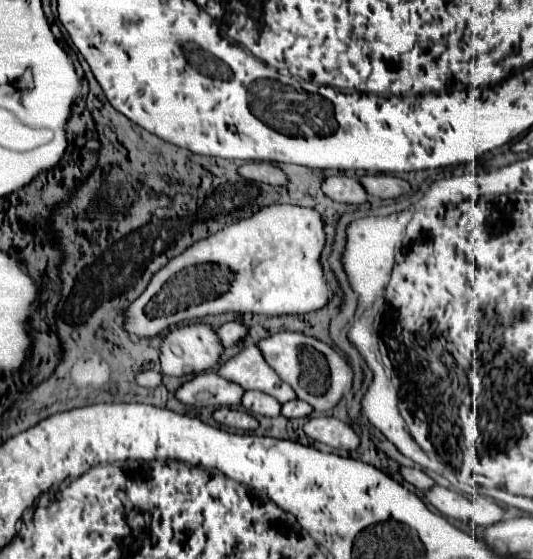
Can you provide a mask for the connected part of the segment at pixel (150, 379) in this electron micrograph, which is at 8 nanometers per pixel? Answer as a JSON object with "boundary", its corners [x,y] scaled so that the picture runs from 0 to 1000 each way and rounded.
{"boundary":[[[266,664],[255,671],[255,682],[266,689],[266,692],[296,692],[304,689],[304,667],[300,664]]]}

